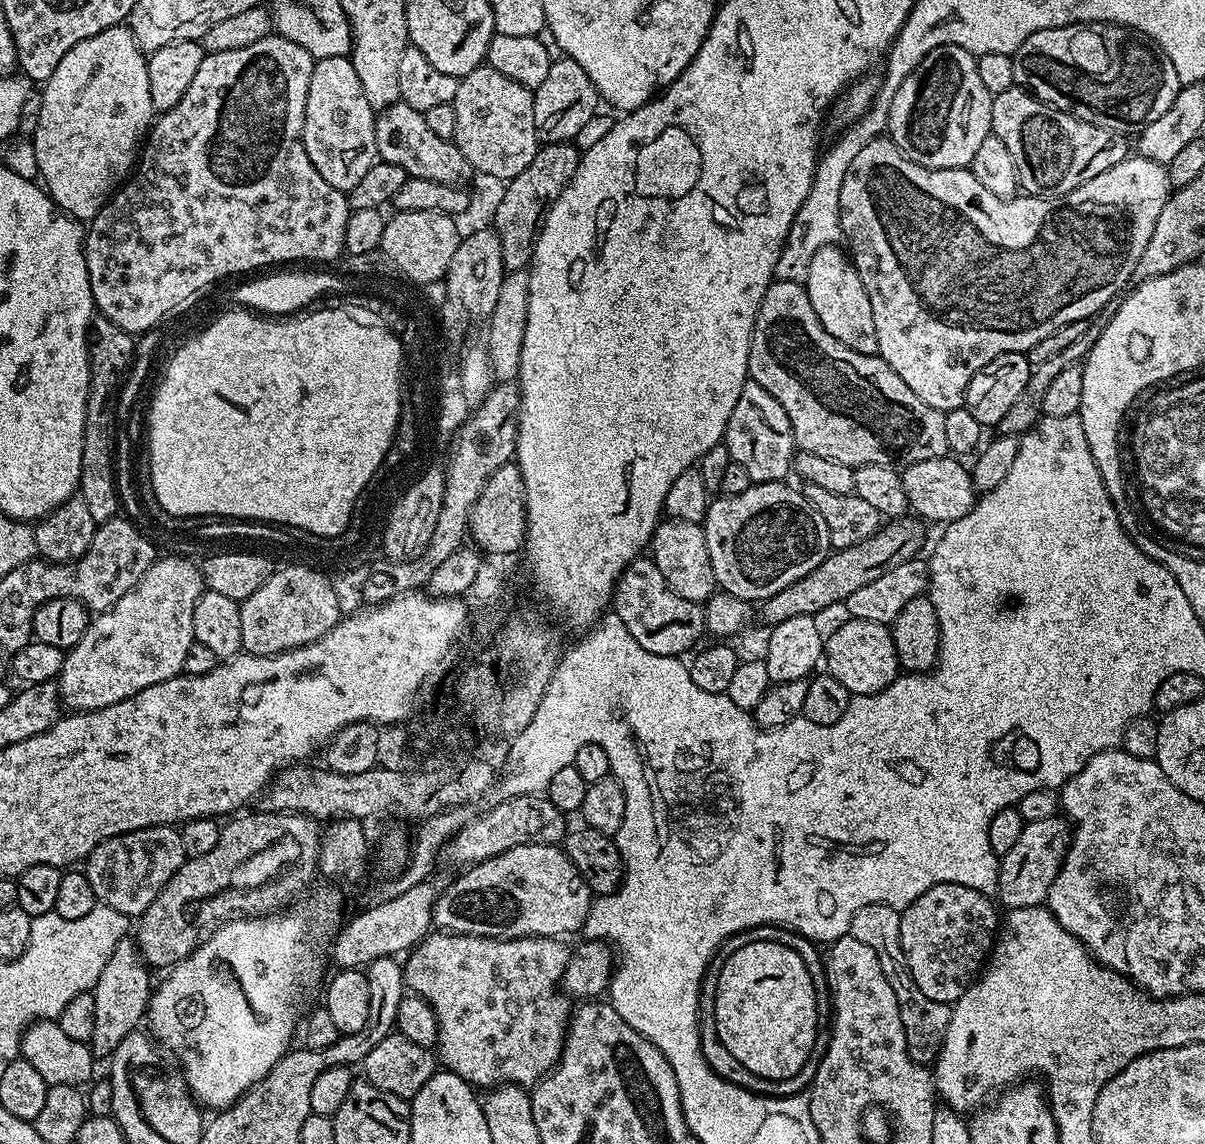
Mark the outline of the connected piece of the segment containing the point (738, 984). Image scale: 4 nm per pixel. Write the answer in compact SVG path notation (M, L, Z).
M777 940L750 942L746 946L742 946L742 950L730 954L730 958L720 967L720 973L718 974L718 986L716 987L716 1033L721 1042L726 1046L726 1050L730 1050L730 1054L734 1054L734 1058L738 1058L738 1062L742 1062L745 1073L752 1075L753 1072L754 1075L761 1076L764 1080L794 1079L807 1064L810 1064L812 1060L812 1047L816 1037L816 995L814 994L814 982L810 982L810 974L802 962L802 958L798 958L798 954L794 950L782 946Z

